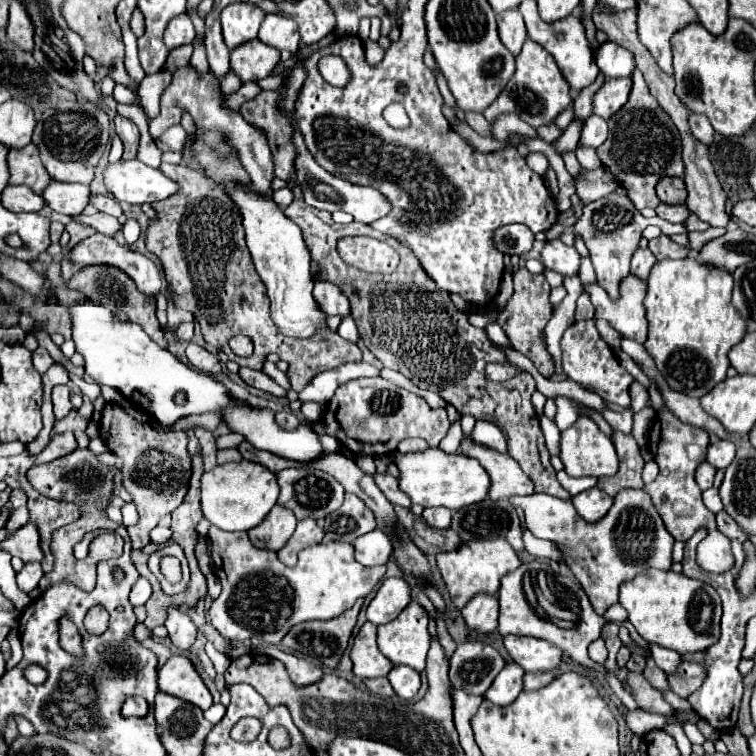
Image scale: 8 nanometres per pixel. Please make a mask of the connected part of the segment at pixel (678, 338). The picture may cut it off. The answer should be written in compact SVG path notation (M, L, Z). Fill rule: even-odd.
M693 257L659 261L647 279L649 335L643 347L653 357L669 387L701 399L727 377L727 353L745 335L745 323L731 305L731 273L697 263Z

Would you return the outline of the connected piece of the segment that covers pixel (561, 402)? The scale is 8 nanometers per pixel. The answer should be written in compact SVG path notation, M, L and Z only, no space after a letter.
M555 397L555 403L557 403L555 423L563 431L563 429L571 427L571 423L575 423L575 419L579 419L579 415L577 415L577 409L571 405L571 401L567 397Z

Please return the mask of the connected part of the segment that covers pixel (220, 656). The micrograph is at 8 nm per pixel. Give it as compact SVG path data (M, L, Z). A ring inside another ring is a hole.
M207 643L207 645L205 645L205 653L207 653L207 655L209 655L209 659L213 661L215 671L217 671L219 675L223 675L223 673L227 671L227 667L229 667L231 659L229 659L225 653L219 653L211 643Z

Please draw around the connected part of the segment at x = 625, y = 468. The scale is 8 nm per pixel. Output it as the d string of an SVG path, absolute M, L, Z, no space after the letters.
M613 431L613 445L617 447L617 455L619 455L619 471L613 477L599 477L597 487L601 491L605 491L607 495L615 497L617 491L631 487L631 489L639 489L643 487L641 481L641 471L643 471L643 457L639 453L639 447L633 439L633 435L625 435L621 431Z

